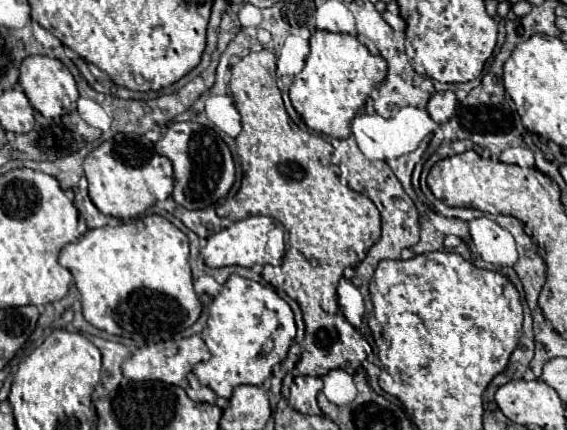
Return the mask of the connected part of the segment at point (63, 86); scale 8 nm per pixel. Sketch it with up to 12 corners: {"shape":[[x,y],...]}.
{"shape":[[28,56],[20,86],[46,118],[76,110],[74,76],[56,58]]}

